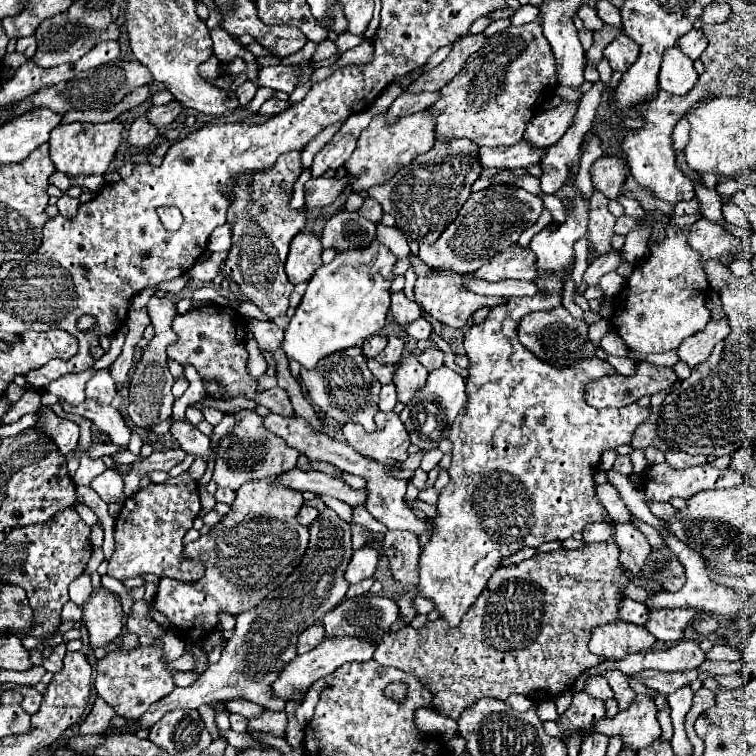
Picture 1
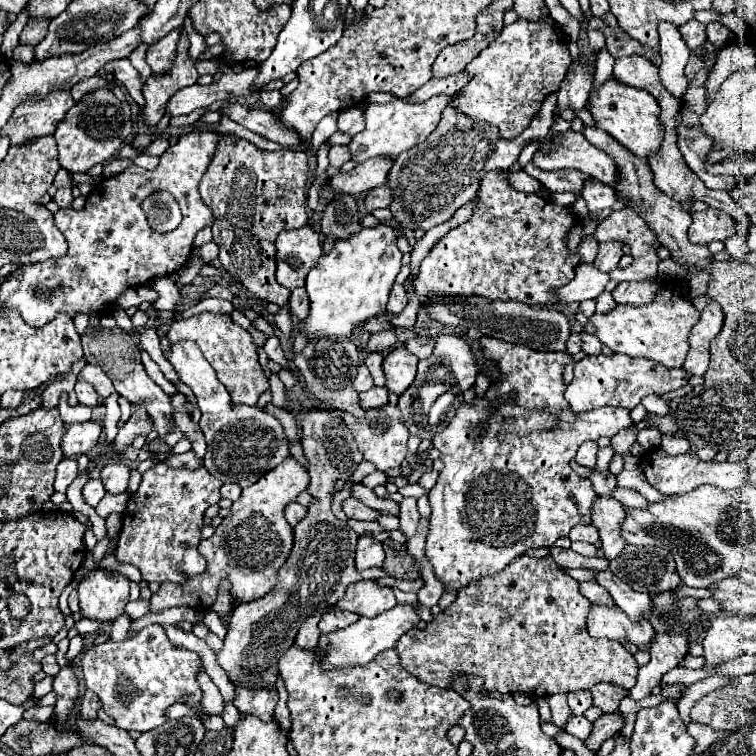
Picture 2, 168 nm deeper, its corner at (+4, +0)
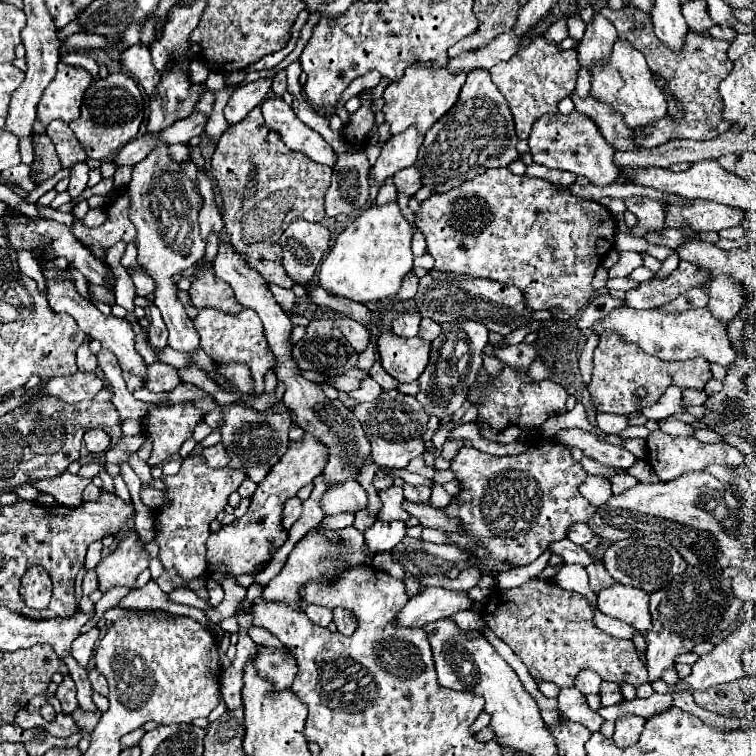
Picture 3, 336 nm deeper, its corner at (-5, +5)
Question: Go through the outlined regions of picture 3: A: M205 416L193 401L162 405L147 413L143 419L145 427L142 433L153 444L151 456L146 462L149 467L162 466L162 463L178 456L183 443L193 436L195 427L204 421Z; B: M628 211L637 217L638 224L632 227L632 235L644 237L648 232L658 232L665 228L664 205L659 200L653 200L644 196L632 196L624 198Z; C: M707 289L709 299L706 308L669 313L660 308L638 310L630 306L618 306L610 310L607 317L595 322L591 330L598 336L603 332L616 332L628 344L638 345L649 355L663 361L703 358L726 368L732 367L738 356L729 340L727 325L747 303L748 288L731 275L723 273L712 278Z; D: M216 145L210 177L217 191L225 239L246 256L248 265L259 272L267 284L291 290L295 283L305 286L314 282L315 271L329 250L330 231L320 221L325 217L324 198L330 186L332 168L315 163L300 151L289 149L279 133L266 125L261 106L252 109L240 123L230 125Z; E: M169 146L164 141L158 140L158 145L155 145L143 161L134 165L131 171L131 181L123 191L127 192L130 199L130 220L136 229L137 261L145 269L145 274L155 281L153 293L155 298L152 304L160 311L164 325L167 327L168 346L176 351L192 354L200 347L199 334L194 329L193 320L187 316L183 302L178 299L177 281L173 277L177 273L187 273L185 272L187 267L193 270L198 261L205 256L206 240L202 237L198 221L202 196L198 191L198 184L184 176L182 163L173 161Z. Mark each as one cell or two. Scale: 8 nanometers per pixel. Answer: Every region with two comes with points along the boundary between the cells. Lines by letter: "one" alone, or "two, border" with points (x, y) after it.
A: one
B: one
C: two, border (706, 308), (718, 319), (727, 322)
D: two, border (319, 222), (297, 216), (280, 235), (282, 266), (294, 283)
E: one

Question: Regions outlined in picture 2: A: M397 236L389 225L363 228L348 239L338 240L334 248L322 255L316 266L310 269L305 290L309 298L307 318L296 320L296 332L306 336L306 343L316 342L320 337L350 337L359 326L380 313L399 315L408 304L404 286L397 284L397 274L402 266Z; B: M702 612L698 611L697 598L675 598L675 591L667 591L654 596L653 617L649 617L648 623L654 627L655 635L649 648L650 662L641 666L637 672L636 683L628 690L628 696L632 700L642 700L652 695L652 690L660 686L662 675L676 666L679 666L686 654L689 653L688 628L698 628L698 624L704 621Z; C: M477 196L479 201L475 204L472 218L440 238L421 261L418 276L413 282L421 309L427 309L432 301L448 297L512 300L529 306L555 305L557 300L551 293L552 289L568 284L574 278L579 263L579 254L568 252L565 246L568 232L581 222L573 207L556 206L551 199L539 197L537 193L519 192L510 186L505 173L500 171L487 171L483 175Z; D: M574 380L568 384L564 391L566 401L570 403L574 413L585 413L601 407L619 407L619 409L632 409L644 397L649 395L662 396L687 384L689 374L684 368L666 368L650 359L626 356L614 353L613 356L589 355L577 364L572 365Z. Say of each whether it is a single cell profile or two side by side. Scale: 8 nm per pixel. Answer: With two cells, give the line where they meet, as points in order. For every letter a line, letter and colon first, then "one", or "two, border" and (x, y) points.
A: two, border (395, 283), (388, 295), (385, 305), (386, 311)
B: one
C: one
D: one

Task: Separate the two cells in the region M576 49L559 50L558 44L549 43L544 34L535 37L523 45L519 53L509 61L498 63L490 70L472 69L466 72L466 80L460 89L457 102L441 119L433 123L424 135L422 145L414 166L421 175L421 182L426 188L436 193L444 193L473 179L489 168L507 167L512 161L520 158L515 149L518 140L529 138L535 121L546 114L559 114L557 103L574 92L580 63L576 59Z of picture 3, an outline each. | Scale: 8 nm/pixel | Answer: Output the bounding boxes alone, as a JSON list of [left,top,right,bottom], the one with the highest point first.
[[490,34,581,140],[414,69,520,193]]

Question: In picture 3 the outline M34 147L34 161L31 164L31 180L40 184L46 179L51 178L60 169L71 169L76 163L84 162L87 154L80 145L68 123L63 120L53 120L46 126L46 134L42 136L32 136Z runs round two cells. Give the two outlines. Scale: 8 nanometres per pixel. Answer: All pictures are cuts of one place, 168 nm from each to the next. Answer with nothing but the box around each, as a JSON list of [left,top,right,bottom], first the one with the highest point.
[[46,120,87,169],[30,134,61,184]]

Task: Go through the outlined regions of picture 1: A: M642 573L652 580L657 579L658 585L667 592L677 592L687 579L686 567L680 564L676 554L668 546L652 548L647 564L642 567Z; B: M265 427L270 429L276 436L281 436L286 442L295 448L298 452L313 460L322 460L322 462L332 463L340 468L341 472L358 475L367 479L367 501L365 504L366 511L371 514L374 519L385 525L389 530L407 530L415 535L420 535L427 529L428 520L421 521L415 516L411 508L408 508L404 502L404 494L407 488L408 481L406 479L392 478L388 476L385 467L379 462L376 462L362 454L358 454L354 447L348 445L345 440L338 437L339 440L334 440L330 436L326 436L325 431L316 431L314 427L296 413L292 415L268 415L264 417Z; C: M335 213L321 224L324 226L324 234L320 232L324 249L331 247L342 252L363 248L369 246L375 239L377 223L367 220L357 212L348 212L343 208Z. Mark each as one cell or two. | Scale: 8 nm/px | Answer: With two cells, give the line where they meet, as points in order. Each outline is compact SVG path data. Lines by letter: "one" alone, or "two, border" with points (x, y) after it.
A: one
B: one
C: one

